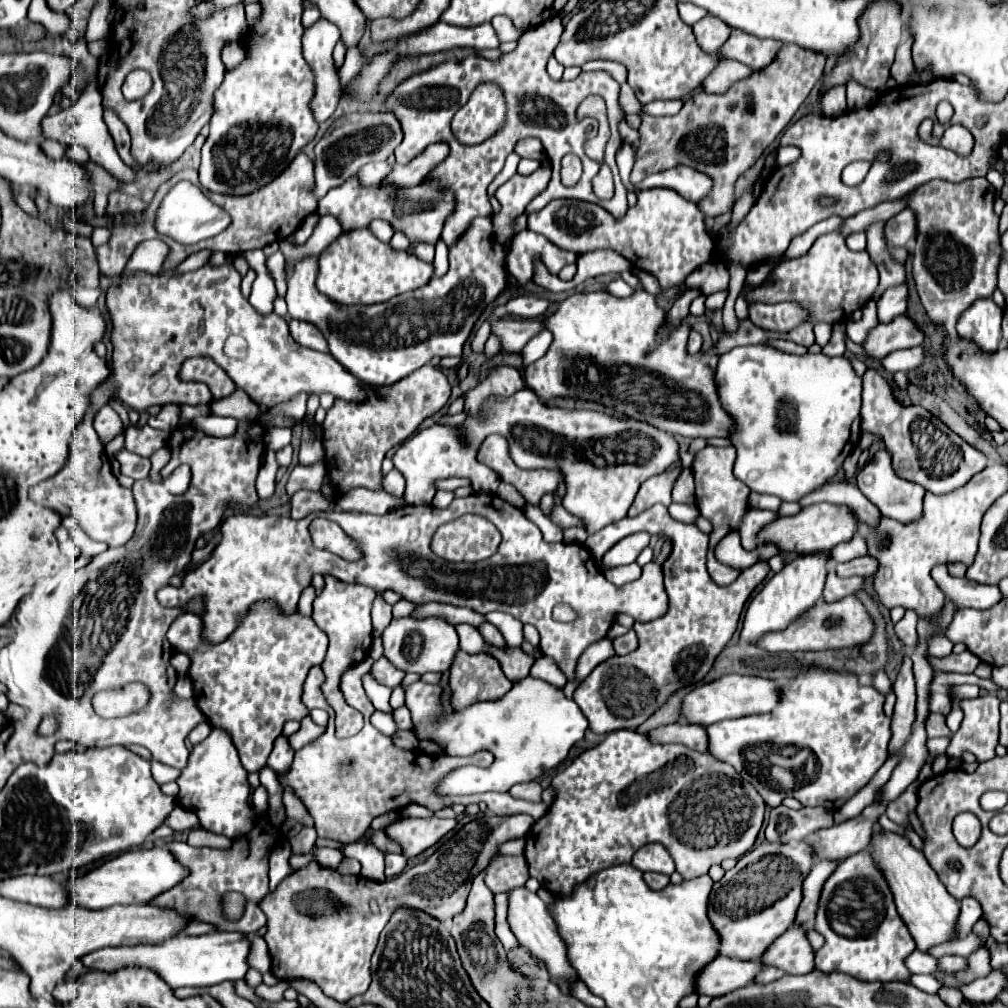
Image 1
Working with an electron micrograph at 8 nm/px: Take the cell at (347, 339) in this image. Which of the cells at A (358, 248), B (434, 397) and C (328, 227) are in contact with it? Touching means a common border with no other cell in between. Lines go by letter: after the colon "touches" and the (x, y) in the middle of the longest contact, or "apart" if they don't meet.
A: touches (359, 303)
B: touches (405, 376)
C: touches (306, 254)

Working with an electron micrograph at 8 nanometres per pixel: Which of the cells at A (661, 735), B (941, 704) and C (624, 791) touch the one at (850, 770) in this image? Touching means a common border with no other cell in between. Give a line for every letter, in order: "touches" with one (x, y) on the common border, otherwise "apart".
A: touches (708, 738)
B: apart
C: touches (741, 775)

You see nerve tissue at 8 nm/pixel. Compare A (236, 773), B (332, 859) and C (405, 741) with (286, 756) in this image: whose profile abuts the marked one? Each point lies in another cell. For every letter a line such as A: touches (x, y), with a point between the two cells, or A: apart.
A: apart
B: apart
C: apart

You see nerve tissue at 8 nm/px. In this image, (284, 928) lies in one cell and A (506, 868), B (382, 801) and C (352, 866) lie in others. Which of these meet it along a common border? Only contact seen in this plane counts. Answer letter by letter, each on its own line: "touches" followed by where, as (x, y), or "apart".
A: touches (489, 861)
B: touches (510, 813)
C: touches (346, 874)

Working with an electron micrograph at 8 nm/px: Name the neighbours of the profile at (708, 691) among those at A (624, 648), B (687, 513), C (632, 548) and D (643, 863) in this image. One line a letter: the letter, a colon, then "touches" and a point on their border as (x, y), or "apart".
A: apart
B: apart
C: apart
D: apart

